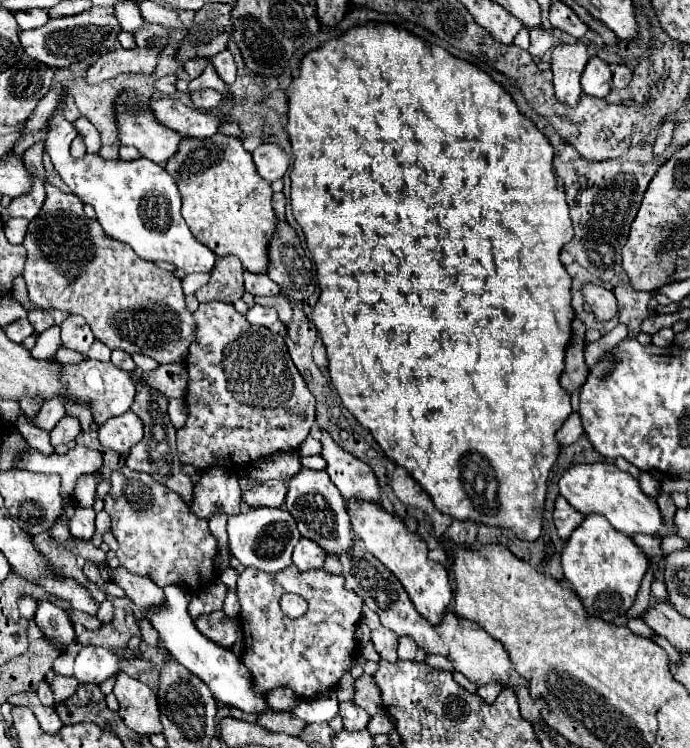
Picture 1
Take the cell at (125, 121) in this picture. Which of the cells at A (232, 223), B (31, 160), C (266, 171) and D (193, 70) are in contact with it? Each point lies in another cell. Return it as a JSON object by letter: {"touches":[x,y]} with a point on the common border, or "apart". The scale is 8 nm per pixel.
{"A":{"touches":[174,154]},"B":"apart","C":"apart","D":"apart"}

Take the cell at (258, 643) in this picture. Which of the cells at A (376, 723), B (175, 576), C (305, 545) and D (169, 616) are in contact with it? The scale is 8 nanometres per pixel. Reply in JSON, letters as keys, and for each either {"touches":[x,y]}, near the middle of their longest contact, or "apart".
{"A":"apart","B":"apart","C":{"touches":[307,569]},"D":{"touches":[251,677]}}

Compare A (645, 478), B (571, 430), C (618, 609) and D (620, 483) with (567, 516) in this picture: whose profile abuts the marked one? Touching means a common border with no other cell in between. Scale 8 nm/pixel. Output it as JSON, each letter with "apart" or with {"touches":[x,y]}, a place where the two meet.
{"A":"apart","B":"apart","C":{"touches":[576,527]},"D":{"touches":[571,505]}}

